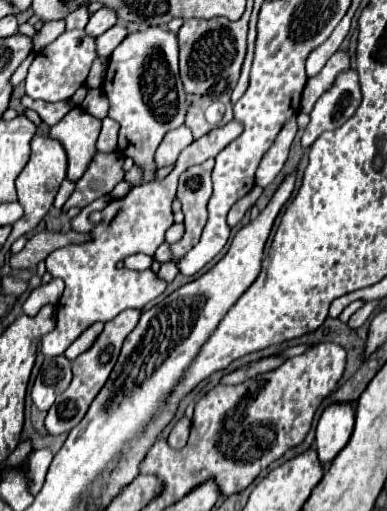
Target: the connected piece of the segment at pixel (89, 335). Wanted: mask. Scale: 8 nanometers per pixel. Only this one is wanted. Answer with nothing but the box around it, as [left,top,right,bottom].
[65,322,103,360]

